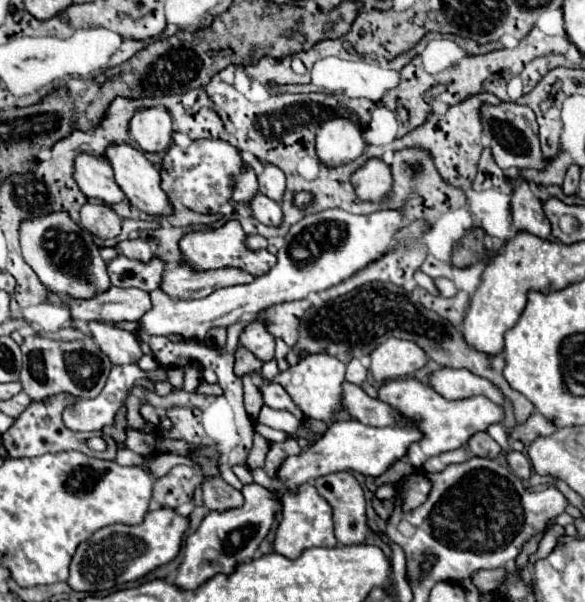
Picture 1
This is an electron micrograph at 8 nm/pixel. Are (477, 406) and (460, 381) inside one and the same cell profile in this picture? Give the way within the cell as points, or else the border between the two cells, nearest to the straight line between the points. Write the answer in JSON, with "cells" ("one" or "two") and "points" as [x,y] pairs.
{"cells":"two","points":[[425,380],[436,393],[449,400],[484,396],[490,399],[490,401],[504,406]]}

